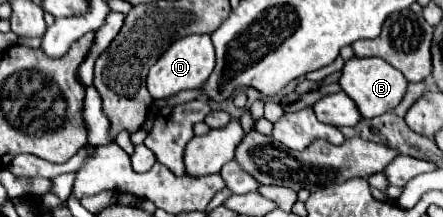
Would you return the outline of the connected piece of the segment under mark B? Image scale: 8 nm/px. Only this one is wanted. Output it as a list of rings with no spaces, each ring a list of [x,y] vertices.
[[[351,57],[343,67],[343,75],[339,79],[339,85],[357,103],[359,113],[365,119],[373,119],[373,117],[379,117],[387,111],[393,111],[401,103],[401,99],[407,93],[409,81],[403,77],[401,71],[397,71],[395,67],[391,67],[383,59],[377,59],[377,57],[365,57],[365,59]]]

